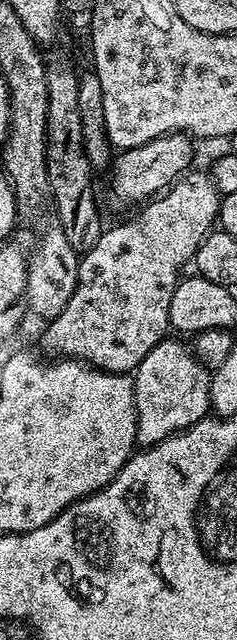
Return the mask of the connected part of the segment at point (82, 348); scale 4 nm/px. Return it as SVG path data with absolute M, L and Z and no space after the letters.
M188 172L154 200L148 201L132 222L108 225L103 234L79 259L77 288L56 318L48 321L41 343L51 356L66 356L111 374L131 374L153 348L168 337L169 300L181 280L179 266L194 259L201 240L210 234L219 217L221 195L210 173Z

